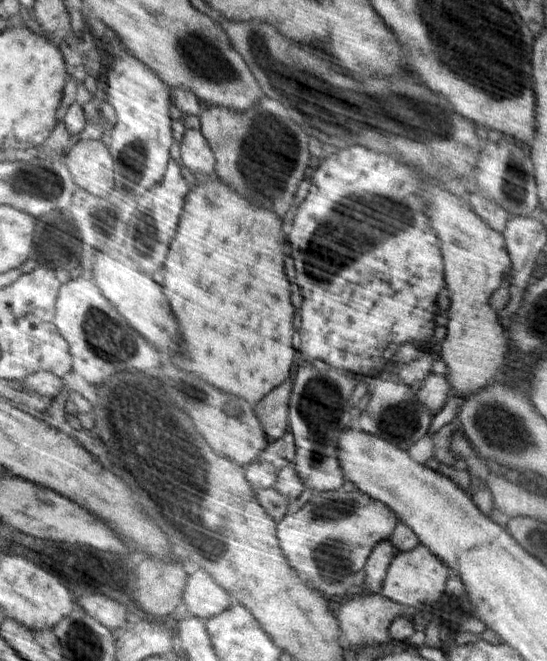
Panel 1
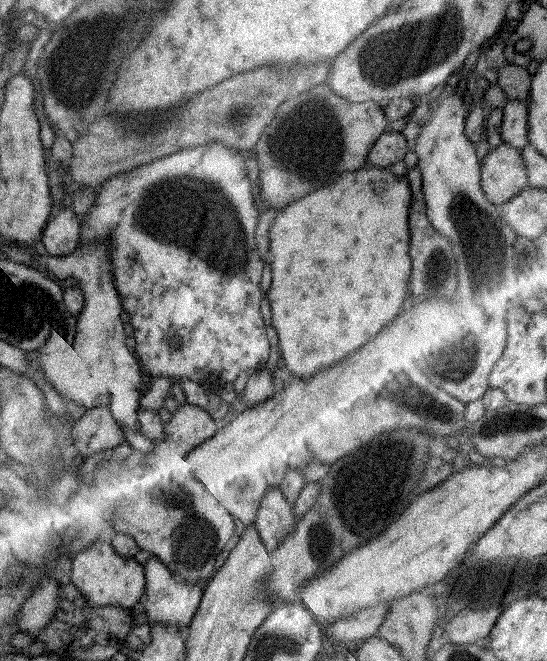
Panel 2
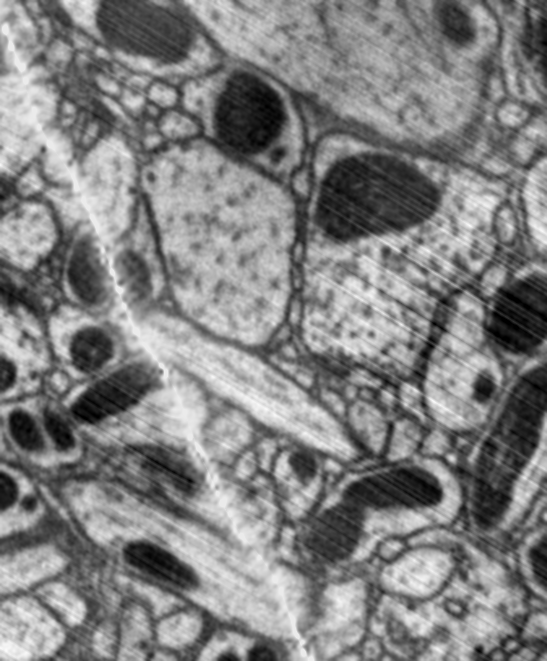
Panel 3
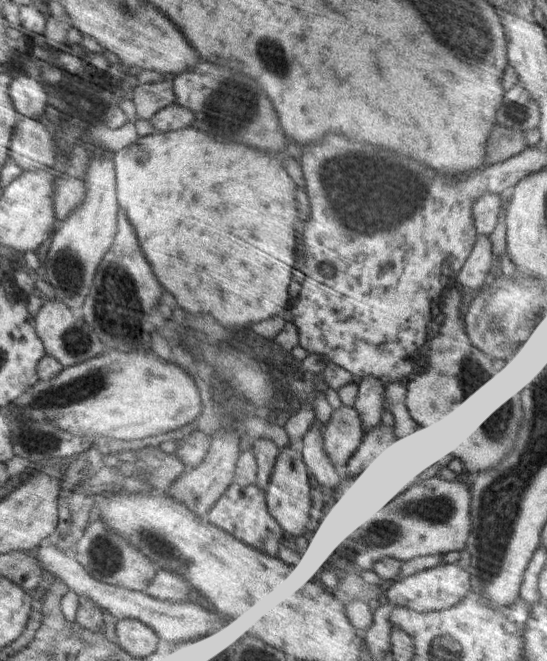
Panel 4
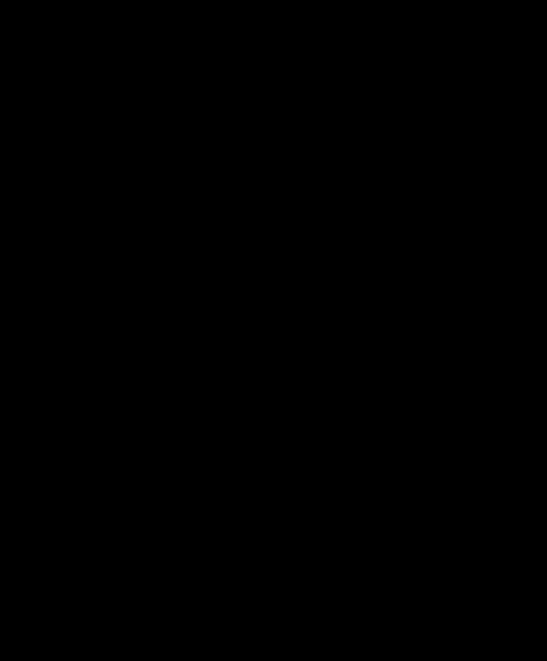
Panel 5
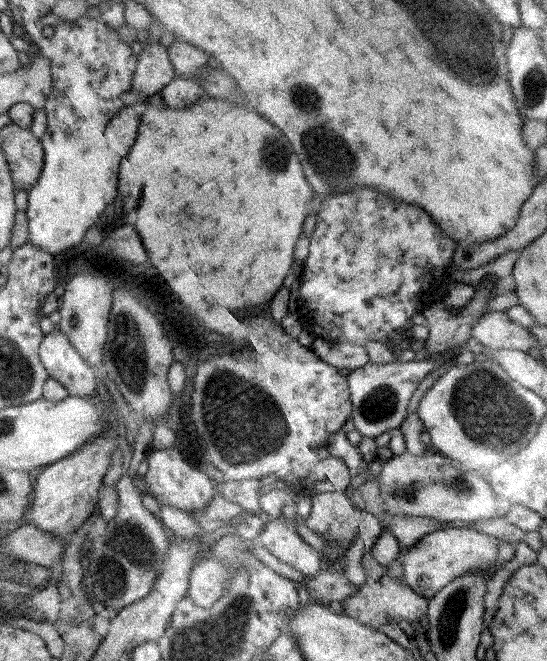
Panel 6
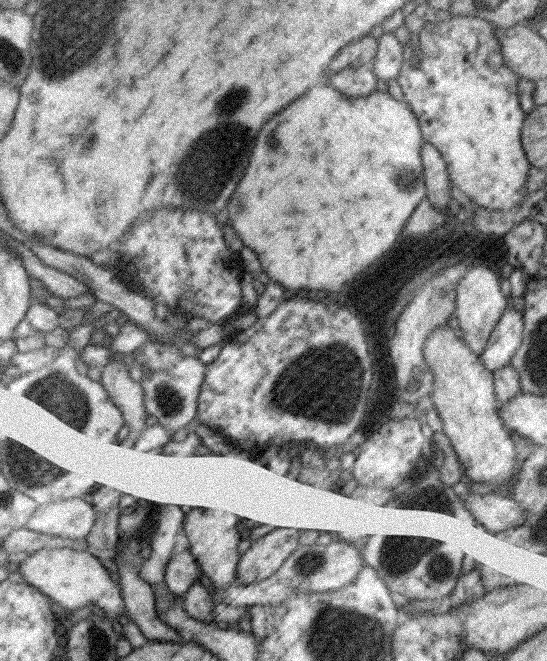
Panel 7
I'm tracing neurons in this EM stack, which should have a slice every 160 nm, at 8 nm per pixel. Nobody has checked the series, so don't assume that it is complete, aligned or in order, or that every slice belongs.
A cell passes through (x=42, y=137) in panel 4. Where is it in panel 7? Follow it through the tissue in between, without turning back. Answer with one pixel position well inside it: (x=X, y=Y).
(x=545, y=129)

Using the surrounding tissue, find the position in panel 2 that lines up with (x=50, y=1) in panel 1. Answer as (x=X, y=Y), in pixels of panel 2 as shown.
(x=535, y=11)

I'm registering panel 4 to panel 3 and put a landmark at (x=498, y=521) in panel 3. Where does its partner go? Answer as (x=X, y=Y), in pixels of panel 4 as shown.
(x=506, y=540)

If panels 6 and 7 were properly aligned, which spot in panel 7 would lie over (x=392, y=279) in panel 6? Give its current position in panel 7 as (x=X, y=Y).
(x=153, y=275)

